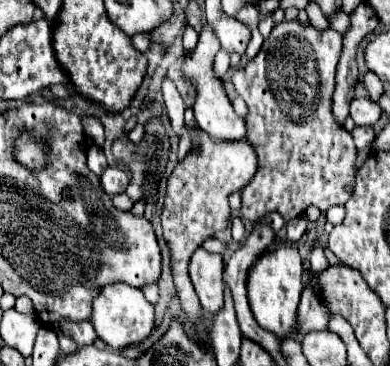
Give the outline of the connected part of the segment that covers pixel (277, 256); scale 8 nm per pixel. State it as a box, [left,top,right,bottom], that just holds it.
[249,247,303,337]

